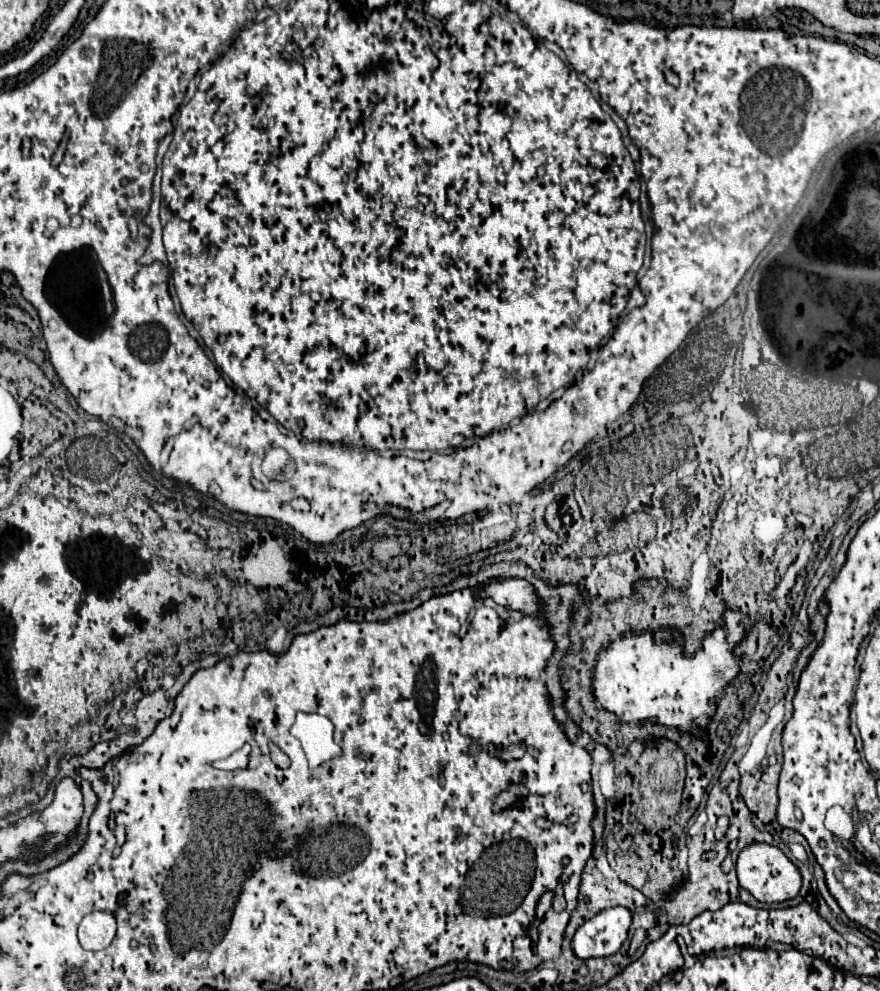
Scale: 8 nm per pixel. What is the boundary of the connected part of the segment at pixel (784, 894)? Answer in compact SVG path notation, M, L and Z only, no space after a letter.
M753 842L745 846L737 856L735 870L737 870L739 886L763 904L779 904L779 902L791 900L799 894L799 888L801 888L801 874L797 866L777 846L771 846L765 842Z

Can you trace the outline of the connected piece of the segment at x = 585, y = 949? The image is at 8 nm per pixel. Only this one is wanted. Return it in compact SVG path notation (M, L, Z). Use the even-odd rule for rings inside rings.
M627 908L601 910L585 924L581 924L571 940L571 948L577 958L597 958L615 954L627 938L631 926L631 912Z

